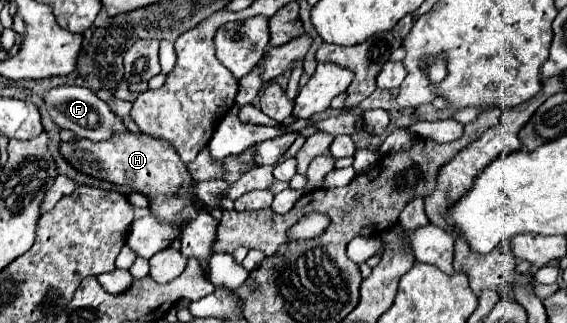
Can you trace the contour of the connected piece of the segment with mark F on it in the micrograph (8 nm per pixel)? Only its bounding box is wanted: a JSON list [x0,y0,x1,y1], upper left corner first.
[45,86,127,140]

